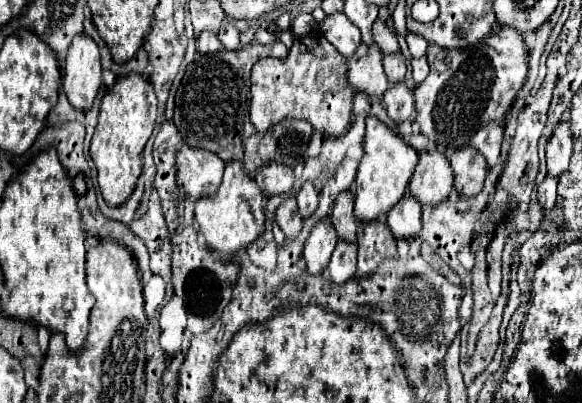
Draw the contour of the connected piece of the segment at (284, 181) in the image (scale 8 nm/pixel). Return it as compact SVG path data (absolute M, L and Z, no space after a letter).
M272 163L272 167L264 167L264 171L256 175L256 183L266 197L286 195L292 189L292 181L294 181L292 169L280 167L278 163Z

